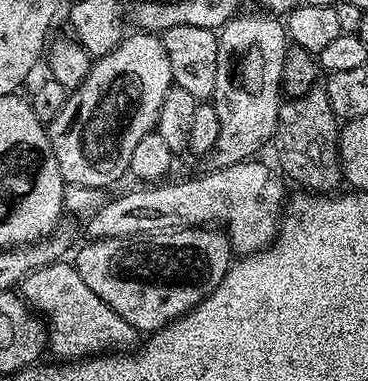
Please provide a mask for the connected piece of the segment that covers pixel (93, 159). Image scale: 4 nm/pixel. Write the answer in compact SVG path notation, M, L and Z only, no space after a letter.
M152 32L135 33L129 33L110 53L101 54L93 61L89 74L79 87L69 93L66 104L62 104L62 112L58 112L58 116L47 123L52 151L56 153L58 168L69 186L85 186L103 191L104 186L114 185L120 177L128 174L130 155L142 141L142 136L156 129L162 100L166 100L166 92L174 84L170 56L166 56L163 37Z

